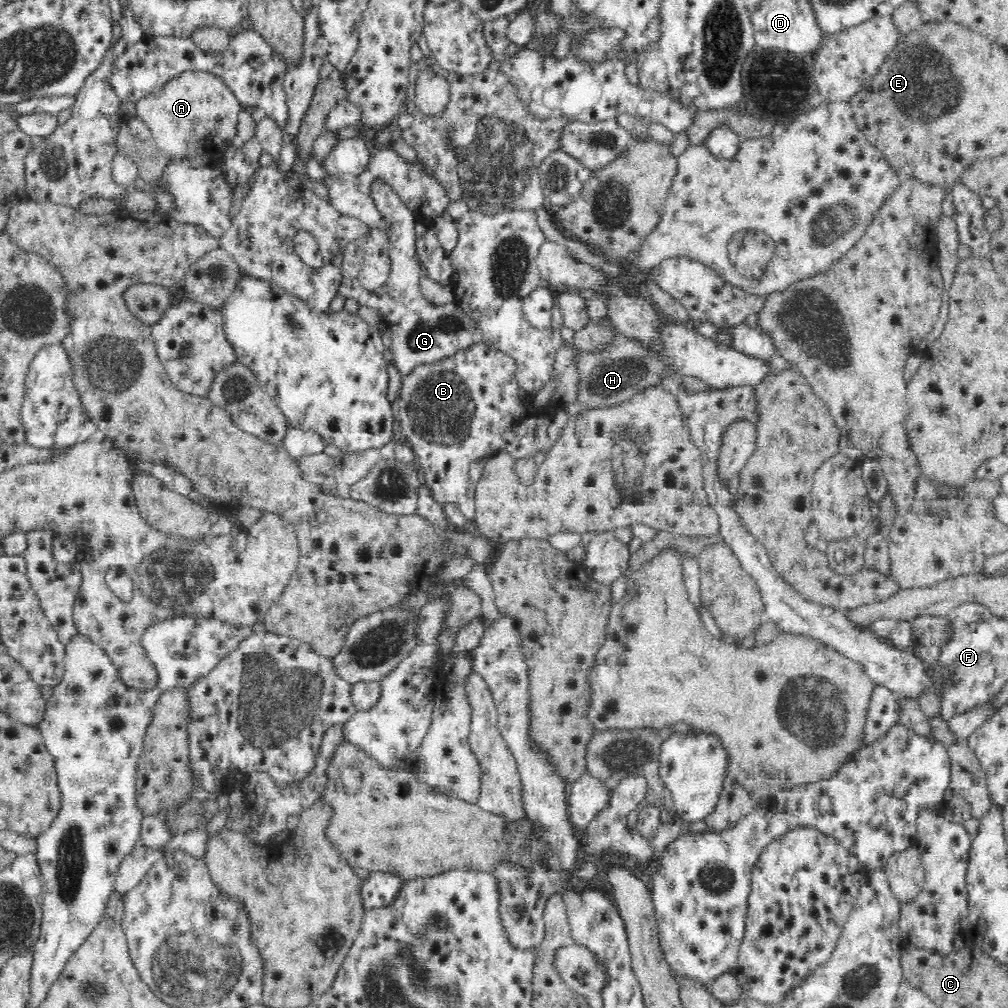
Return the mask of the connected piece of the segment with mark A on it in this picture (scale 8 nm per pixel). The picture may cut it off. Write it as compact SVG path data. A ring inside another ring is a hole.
M186 69L179 73L151 96L134 104L133 115L141 118L150 127L150 138L155 141L160 151L171 157L171 160L198 155L209 156L212 148L209 150L206 142L216 144L216 148L214 148L216 152L226 150L226 146L232 146L231 140L236 132L237 114L241 111L242 104L234 92L224 83L224 80L210 71Z

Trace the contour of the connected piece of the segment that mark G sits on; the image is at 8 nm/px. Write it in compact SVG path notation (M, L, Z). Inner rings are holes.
M374 179L370 183L369 195L373 200L373 206L378 209L382 215L386 225L385 233L388 237L389 257L391 258L391 271L388 280L385 282L386 292L382 296L382 312L387 324L392 331L392 342L390 351L393 356L393 362L396 368L400 371L402 377L408 376L416 366L422 364L432 364L438 360L444 360L453 354L456 354L460 349L468 348L476 341L484 341L482 331L477 326L477 323L472 320L464 309L460 308L456 303L450 305L434 305L432 304L420 290L420 280L424 273L424 268L416 252L416 220L415 212L402 201L400 195L394 191L392 186L388 185L384 179Z

